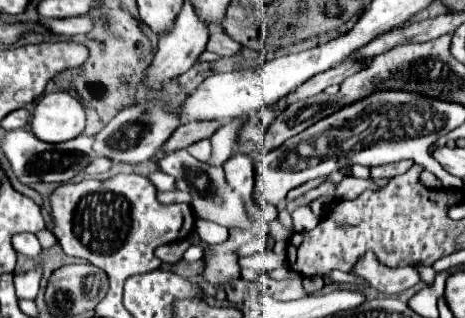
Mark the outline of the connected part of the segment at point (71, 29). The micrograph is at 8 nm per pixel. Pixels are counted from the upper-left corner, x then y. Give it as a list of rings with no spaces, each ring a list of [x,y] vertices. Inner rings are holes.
[[[67,17],[67,19],[51,19],[51,21],[37,21],[37,25],[49,29],[51,33],[59,33],[65,37],[73,37],[77,33],[87,33],[91,29],[91,21],[87,17]]]

